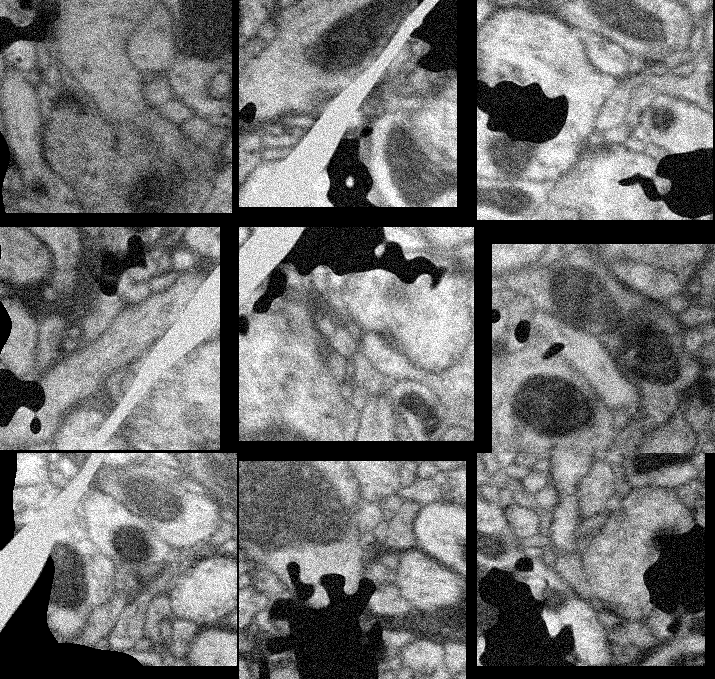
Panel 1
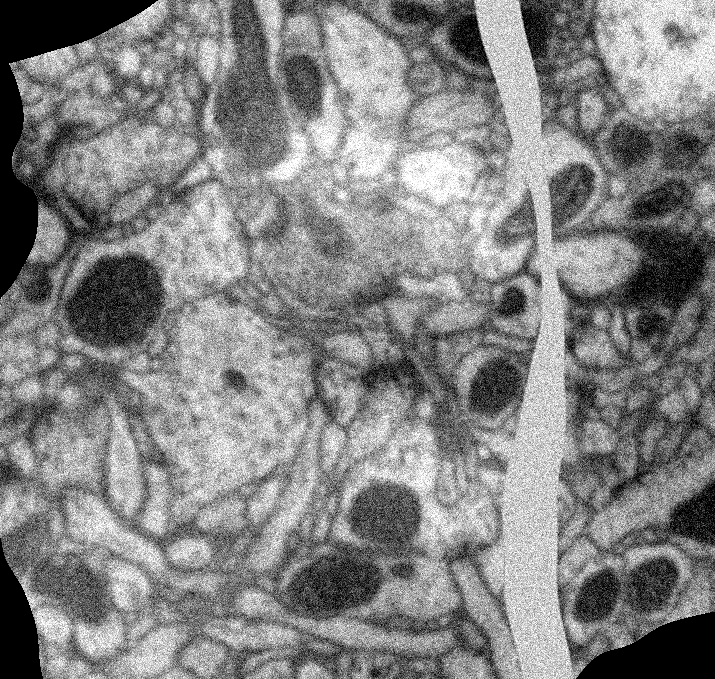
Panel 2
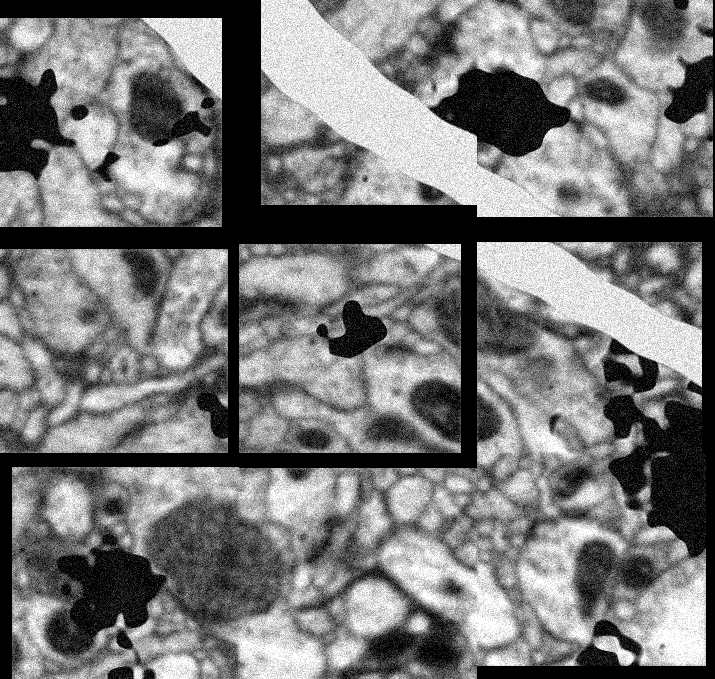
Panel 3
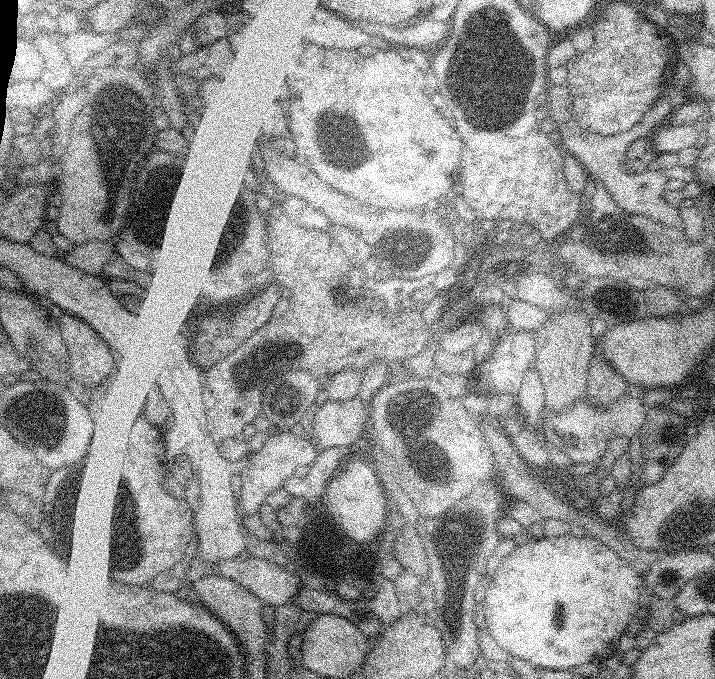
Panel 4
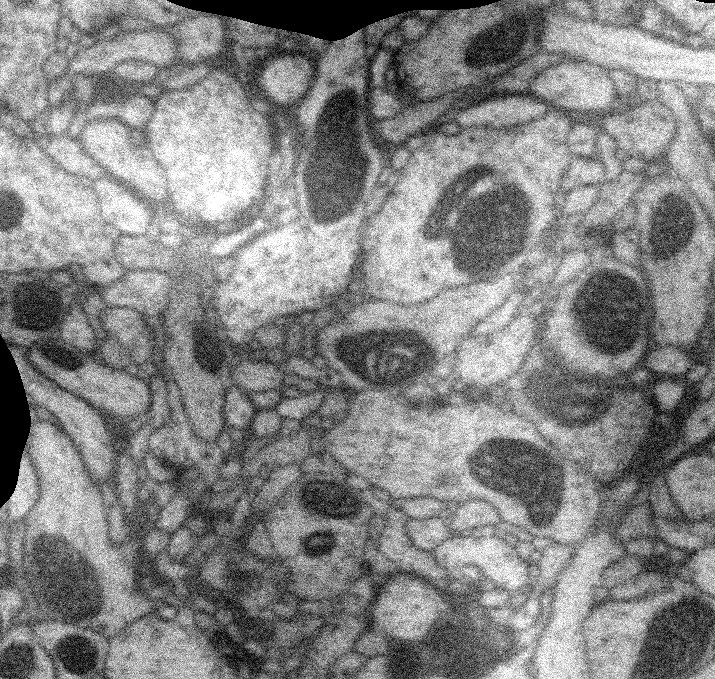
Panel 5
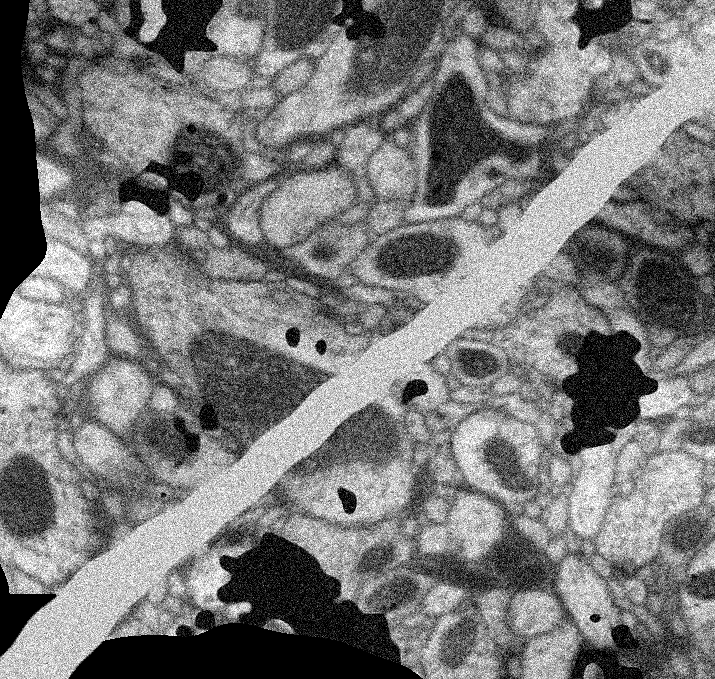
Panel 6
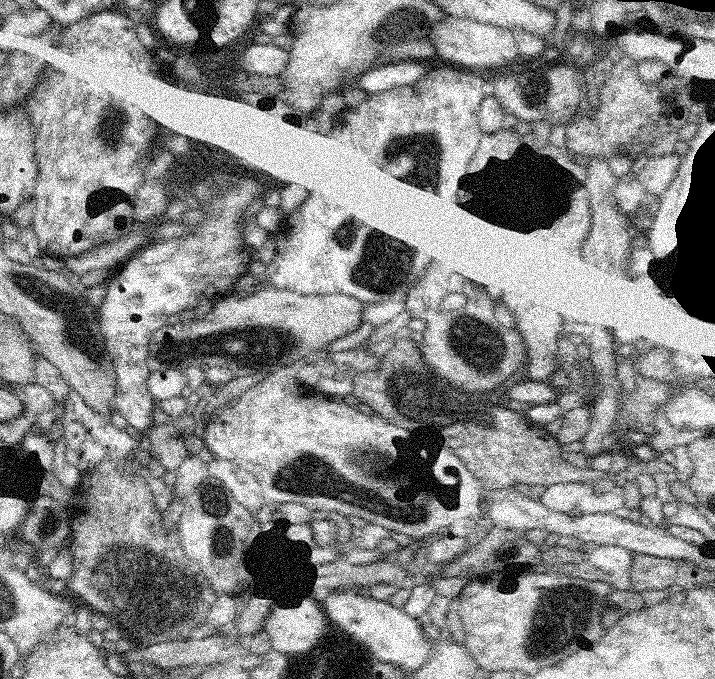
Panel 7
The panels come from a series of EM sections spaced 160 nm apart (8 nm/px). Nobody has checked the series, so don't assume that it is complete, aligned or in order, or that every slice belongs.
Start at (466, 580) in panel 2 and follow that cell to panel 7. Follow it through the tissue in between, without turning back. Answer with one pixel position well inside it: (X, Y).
(538, 394)

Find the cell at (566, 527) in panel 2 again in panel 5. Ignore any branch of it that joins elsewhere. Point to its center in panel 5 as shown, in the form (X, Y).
(639, 522)

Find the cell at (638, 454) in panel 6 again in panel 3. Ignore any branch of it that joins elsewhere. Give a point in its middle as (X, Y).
(522, 488)

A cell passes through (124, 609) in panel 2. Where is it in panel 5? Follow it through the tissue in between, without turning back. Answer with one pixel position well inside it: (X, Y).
(579, 87)

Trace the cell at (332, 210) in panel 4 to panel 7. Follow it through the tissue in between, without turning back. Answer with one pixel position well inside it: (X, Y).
(263, 331)

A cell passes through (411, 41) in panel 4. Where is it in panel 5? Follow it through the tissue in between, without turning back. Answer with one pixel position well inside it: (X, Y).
(380, 105)

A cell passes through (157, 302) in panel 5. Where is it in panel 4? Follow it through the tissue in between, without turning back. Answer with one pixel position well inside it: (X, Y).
(641, 194)

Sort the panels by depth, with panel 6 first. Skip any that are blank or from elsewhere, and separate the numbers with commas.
6, 1, 3, 7, 5, 4, 2

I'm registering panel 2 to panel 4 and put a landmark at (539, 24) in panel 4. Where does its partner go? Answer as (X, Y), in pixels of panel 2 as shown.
(53, 261)

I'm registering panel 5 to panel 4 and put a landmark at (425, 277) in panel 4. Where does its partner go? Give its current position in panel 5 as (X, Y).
(367, 390)

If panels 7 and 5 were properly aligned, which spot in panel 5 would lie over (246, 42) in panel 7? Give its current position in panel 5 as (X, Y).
(353, 85)

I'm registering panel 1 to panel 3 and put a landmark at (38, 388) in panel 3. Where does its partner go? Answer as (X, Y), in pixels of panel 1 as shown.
(95, 298)

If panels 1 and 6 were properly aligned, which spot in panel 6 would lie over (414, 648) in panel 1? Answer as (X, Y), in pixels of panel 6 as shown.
(453, 590)

